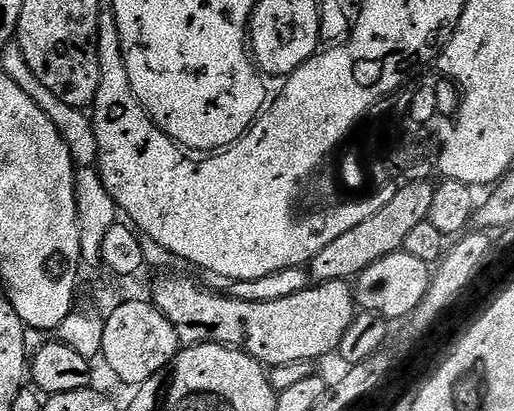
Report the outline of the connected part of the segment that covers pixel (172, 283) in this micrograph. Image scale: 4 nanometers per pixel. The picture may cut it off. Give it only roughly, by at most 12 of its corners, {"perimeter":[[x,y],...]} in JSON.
{"perimeter":[[165,273],[150,301],[184,346],[265,367],[339,351],[348,282],[258,304]]}

